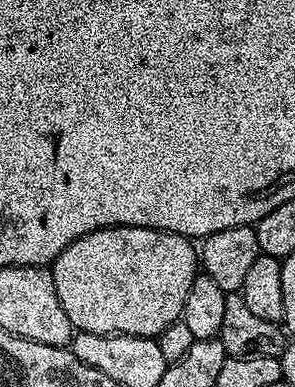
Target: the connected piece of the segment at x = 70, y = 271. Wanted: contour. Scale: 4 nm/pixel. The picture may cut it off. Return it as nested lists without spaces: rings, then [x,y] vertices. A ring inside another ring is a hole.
[[[107,226],[89,234],[81,234],[80,238],[71,242],[50,266],[54,276],[56,295],[66,316],[70,316],[70,324],[77,331],[85,330],[95,334],[129,334],[143,338],[156,338],[166,328],[170,328],[170,324],[181,321],[182,315],[185,313],[186,296],[190,292],[190,284],[194,284],[198,273],[198,250],[196,246],[195,248],[192,246],[195,245],[180,234],[171,234],[165,230],[155,230],[154,228],[138,228],[137,226]]]

